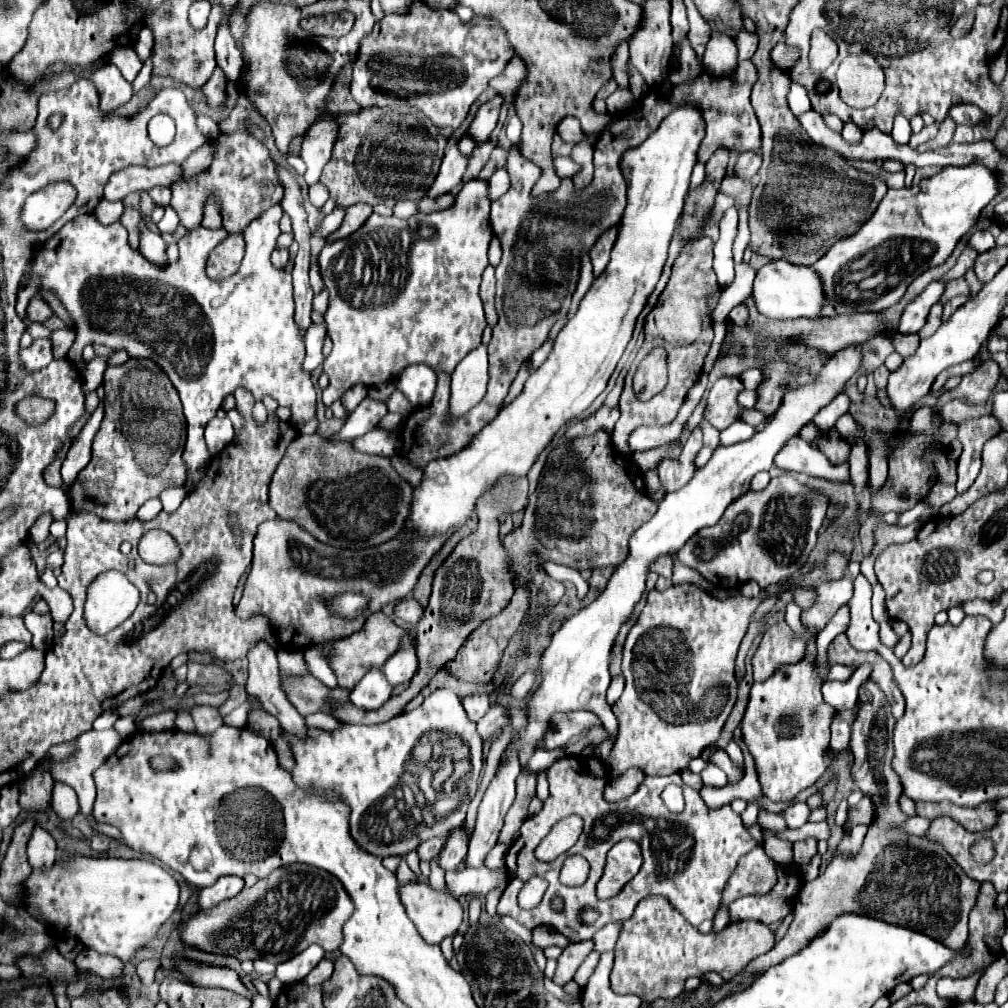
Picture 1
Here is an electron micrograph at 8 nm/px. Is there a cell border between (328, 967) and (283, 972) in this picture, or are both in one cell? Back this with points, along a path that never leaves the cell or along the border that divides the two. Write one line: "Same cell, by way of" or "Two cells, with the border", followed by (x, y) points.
Two cells, with the border (303, 981), (304, 978), (323, 959), (325, 959)

